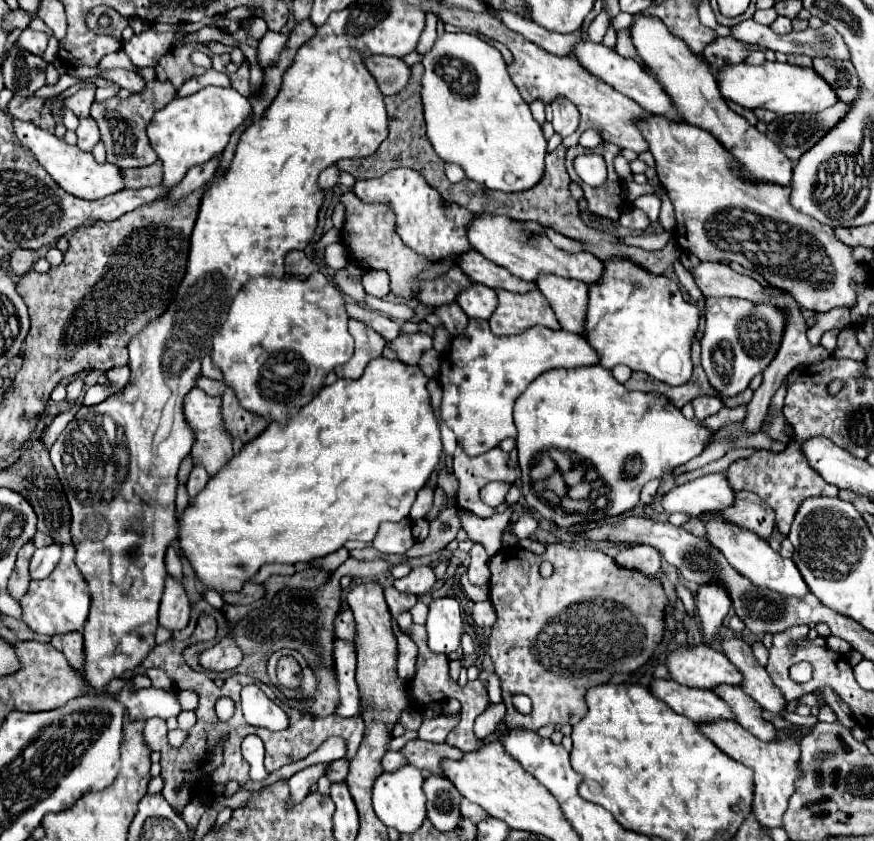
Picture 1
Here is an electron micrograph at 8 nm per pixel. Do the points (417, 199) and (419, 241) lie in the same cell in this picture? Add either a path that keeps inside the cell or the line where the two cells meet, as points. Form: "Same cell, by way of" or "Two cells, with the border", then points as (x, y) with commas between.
Same cell, by way of (422, 220)

